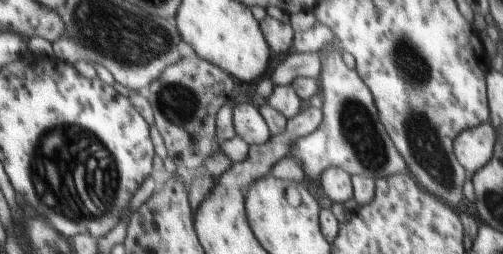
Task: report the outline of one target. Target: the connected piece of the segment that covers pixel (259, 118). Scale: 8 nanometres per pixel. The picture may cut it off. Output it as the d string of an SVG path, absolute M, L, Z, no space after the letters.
M238 103L233 108L233 125L235 133L249 146L264 145L270 138L272 132L262 114L250 103Z

